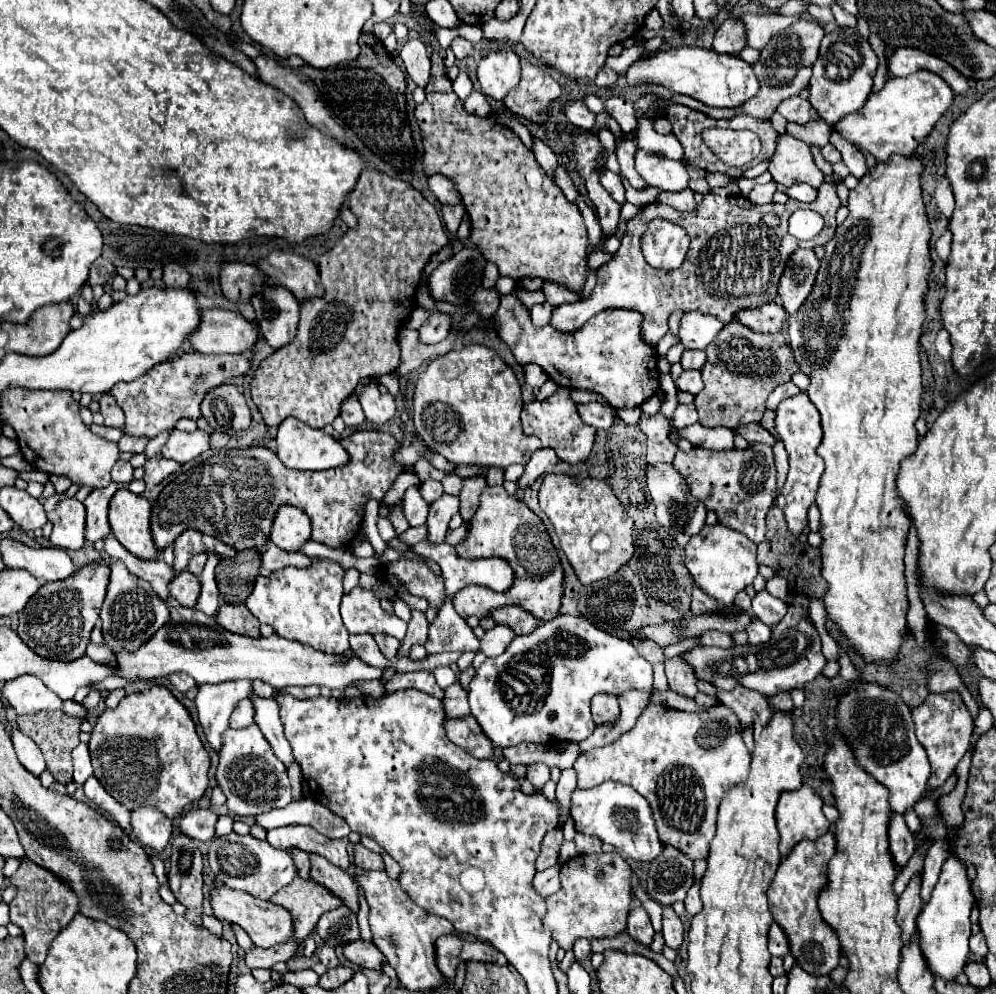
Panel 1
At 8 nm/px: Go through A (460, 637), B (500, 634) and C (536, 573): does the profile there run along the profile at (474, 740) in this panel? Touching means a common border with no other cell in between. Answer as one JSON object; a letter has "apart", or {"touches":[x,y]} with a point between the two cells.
{"A":"apart","B":"apart","C":"apart"}

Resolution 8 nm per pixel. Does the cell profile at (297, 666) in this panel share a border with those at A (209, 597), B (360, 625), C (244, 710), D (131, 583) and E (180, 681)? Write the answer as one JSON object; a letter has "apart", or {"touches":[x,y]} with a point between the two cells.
{"A":{"touches":[204,612]},"B":"apart","C":"apart","D":{"touches":[152,635]},"E":{"touches":[183,673]}}

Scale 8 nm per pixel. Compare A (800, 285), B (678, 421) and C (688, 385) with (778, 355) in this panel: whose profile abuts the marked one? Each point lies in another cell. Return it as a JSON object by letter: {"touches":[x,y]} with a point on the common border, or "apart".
{"A":"apart","B":{"touches":[696,410]},"C":{"touches":[702,382]}}

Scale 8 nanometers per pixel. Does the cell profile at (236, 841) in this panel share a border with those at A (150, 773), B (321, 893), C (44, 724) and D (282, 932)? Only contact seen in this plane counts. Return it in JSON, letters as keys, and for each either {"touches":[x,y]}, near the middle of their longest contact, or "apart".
{"A":"apart","B":{"touches":[282,887]},"C":"apart","D":{"touches":[242,890]}}

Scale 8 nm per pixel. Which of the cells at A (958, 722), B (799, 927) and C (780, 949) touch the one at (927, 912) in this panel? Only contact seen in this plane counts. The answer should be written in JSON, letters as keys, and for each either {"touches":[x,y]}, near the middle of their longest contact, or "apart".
{"A":"apart","B":"apart","C":"apart"}

